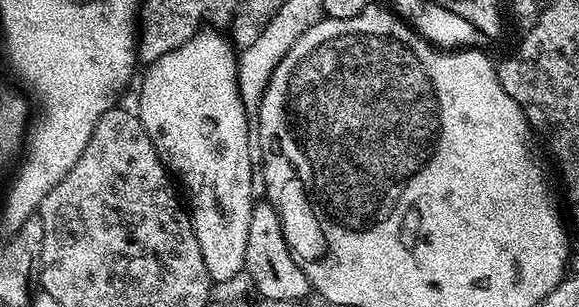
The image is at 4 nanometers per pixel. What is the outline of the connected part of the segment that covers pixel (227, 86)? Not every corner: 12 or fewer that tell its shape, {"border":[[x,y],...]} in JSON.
{"border":[[200,31],[146,66],[139,122],[191,192],[212,282],[244,272],[237,50]]}

